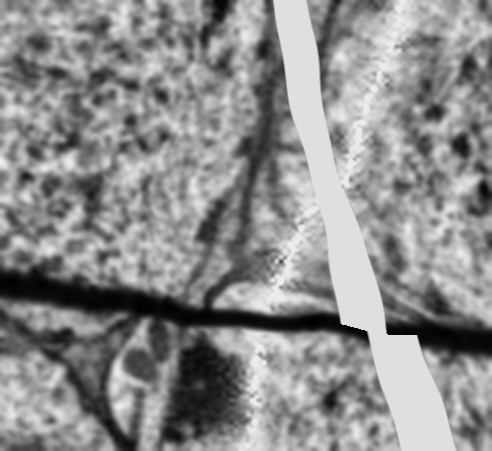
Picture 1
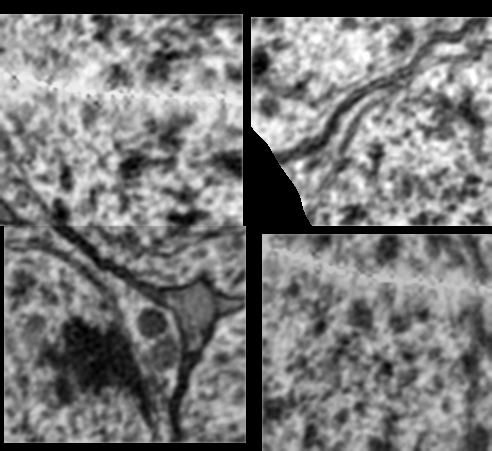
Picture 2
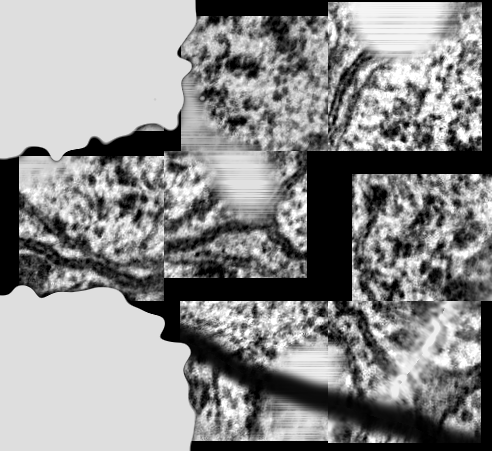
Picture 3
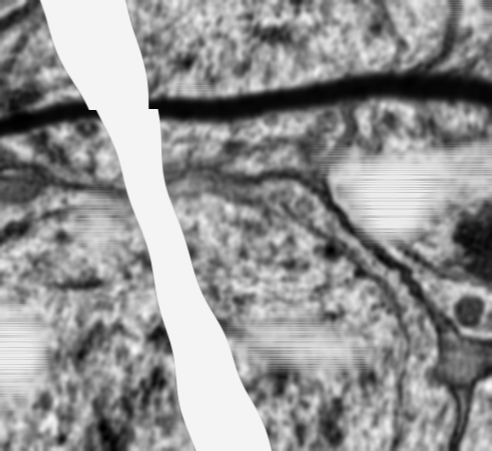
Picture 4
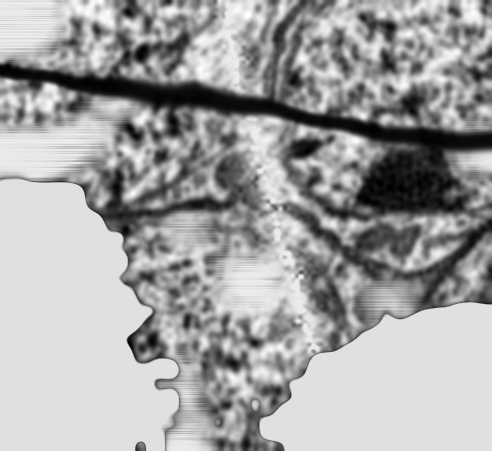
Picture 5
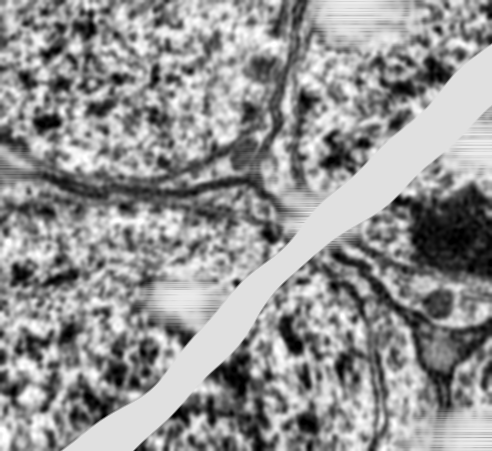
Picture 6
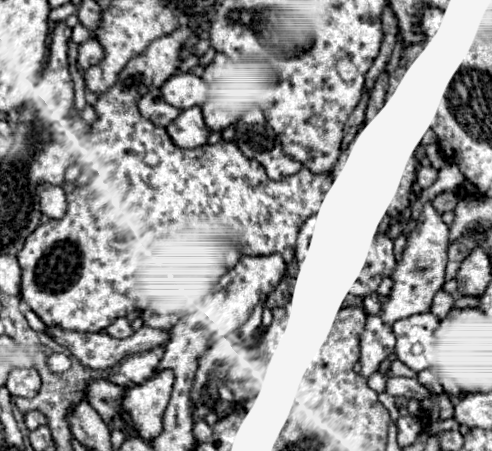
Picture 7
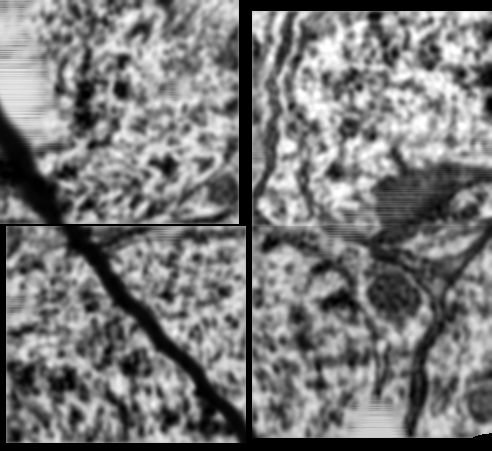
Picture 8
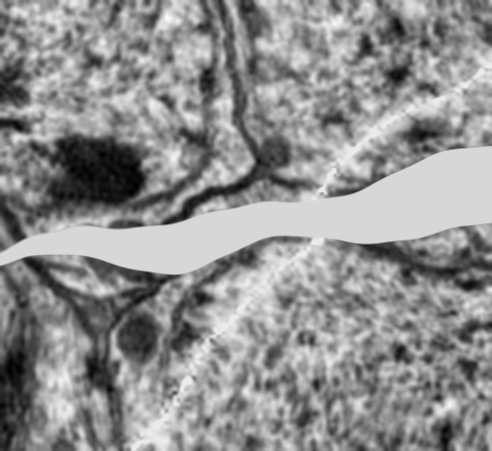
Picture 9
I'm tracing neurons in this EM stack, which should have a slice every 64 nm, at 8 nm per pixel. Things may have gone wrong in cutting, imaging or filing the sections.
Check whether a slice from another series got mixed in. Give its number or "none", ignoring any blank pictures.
7

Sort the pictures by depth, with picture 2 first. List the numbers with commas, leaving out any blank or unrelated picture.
2, 4, 6, 3, 1, 5, 9, 8

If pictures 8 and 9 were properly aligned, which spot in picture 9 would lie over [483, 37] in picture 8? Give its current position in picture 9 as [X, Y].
[18, 35]

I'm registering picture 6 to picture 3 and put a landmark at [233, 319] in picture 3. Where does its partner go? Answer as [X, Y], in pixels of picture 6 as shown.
[190, 250]

